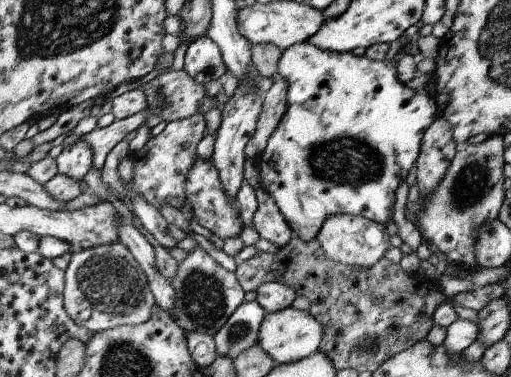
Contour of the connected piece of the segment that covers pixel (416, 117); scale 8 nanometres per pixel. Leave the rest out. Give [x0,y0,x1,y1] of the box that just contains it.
[254,42,437,240]

